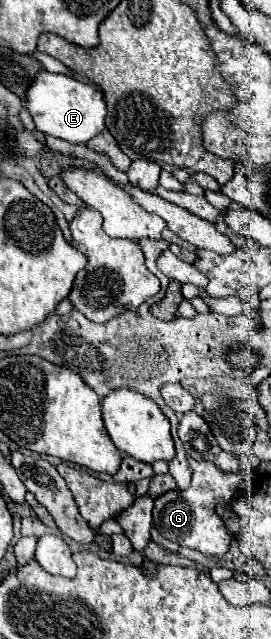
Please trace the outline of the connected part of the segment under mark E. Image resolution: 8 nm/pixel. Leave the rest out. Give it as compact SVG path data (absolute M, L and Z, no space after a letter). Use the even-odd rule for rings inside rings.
M40 71L32 79L32 85L28 87L24 107L28 109L38 131L42 131L44 135L64 139L74 145L90 141L94 135L98 135L104 129L106 103L104 103L102 93L90 83L82 83L66 75Z

